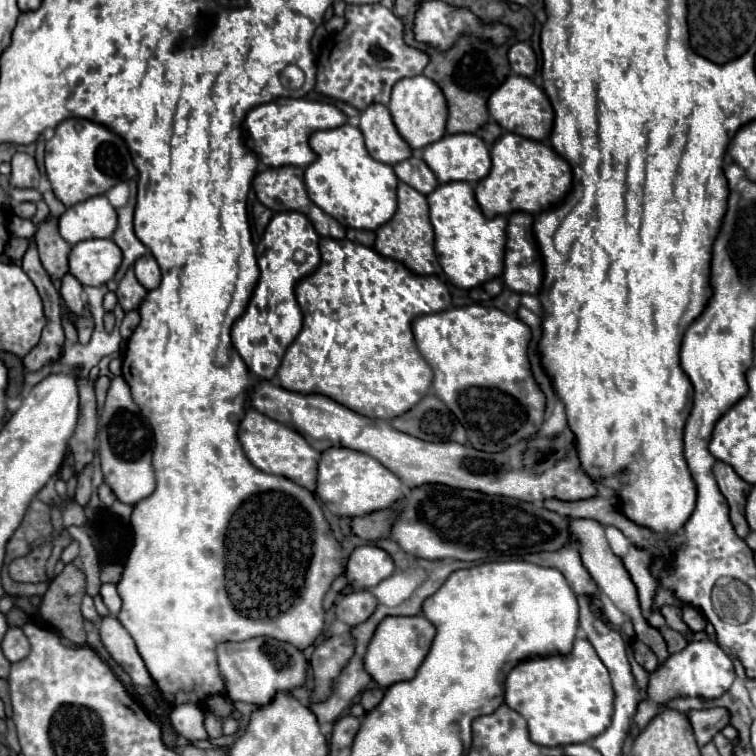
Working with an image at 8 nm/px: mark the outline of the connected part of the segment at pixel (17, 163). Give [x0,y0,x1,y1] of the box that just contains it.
[11,153,39,189]

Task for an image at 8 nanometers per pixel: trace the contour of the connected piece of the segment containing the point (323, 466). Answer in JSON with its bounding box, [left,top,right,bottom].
[315,447,403,517]

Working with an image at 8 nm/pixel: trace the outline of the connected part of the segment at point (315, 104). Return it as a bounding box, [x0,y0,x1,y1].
[243,99,347,167]

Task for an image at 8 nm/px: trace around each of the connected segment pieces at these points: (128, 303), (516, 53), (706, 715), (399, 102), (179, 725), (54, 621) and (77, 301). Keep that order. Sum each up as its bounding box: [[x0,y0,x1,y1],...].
[[115,267,147,311],[509,43,537,77],[687,707,731,747],[389,75,447,151],[169,703,207,741],[41,565,85,645],[61,275,87,315]]

